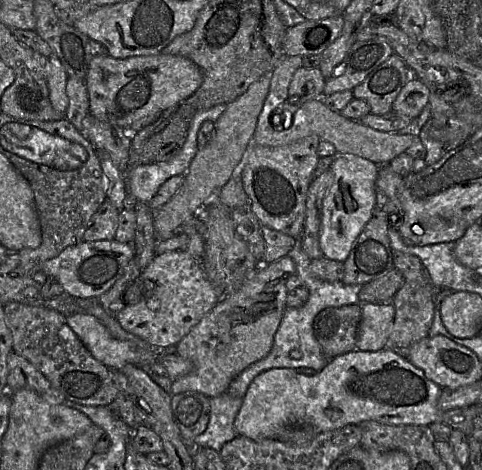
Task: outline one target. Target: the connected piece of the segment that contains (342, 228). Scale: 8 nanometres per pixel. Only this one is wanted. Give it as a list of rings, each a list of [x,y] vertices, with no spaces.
[[[337,155],[330,170],[333,183],[322,204],[319,244],[323,257],[344,262],[355,240],[372,216],[376,205],[376,180],[379,165],[356,155]]]

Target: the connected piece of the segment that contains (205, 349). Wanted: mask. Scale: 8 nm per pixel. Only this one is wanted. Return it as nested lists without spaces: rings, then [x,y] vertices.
[[[286,255],[280,260],[261,264],[254,274],[233,294],[221,299],[175,346],[175,353],[193,364],[193,370],[172,381],[170,394],[198,392],[212,398],[226,392],[231,382],[246,368],[270,352],[275,332],[286,310],[286,282],[296,273],[294,260]]]

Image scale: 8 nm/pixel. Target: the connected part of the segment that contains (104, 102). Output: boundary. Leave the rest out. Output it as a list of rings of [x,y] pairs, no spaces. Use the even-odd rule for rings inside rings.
[[[163,52],[125,59],[105,55],[93,56],[84,82],[89,114],[133,133],[154,122],[165,110],[192,96],[201,86],[203,74],[190,59]]]

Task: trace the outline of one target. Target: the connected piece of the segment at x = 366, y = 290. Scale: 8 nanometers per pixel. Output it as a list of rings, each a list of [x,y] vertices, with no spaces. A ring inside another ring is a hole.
[[[396,268],[380,278],[374,279],[362,286],[358,294],[359,304],[390,304],[397,291],[404,283],[403,275]]]

